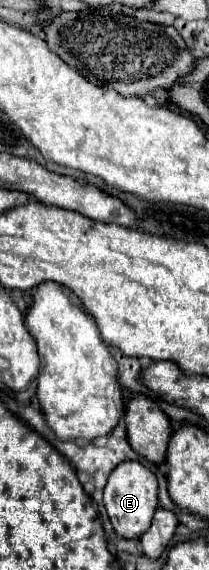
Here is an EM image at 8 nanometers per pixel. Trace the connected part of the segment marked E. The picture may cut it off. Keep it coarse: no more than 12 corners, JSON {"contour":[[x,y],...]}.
{"contour":[[124,461],[104,487],[120,537],[140,539],[158,509],[156,475]]}

